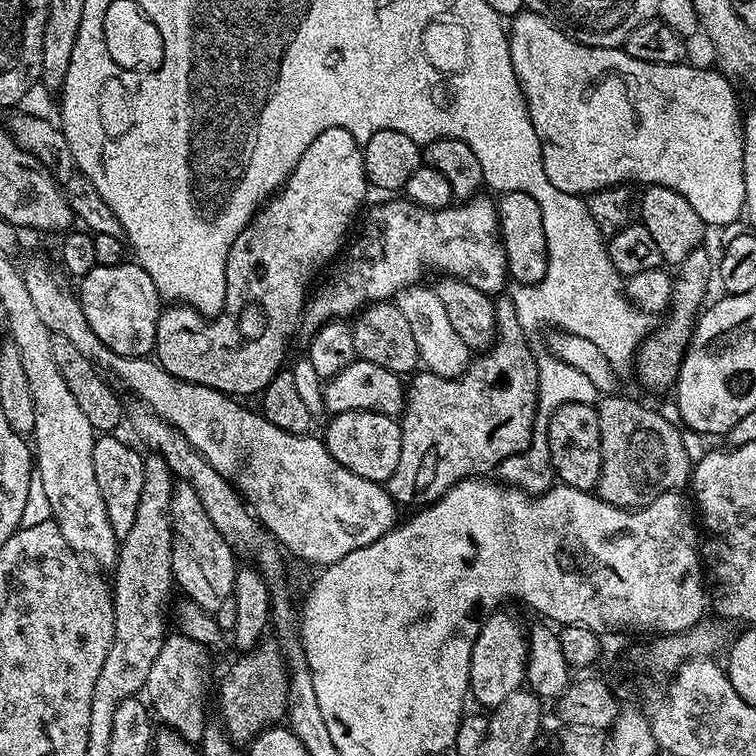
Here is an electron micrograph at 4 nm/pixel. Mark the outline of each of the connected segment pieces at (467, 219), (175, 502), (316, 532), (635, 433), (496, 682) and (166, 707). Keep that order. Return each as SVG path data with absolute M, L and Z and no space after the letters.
M477 194L446 208L423 208L407 198L388 200L385 204L374 205L372 209L369 207L368 217L366 217L366 212L363 217L364 225L361 226L356 241L353 244L351 241L343 249L339 259L331 265L332 273L324 281L321 279L305 299L302 317L303 331L306 330L305 333L308 334L317 332L322 325L329 324L332 320L355 317L370 304L391 301L401 288L423 281L420 279L424 276L424 268L433 268L436 274L458 278L474 286L474 290L500 294L496 292L503 290L504 280L506 281L509 273L507 259L504 257L503 242L500 239L497 201L491 195L488 196Z
M176 480L172 485L172 497L170 498L170 510L172 511L172 574L175 583L197 604L200 610L215 610L221 606L224 599L231 597L234 578L238 567L237 553L214 530L214 522L210 522L210 514L206 514L201 499L198 498L198 490L190 486L186 480Z
M32 256L22 264L24 285L30 293L30 299L38 313L38 319L51 330L52 334L62 334L90 362L107 374L121 389L129 388L136 395L135 399L143 404L148 411L162 418L170 426L174 426L190 442L218 474L232 481L249 508L256 513L257 520L264 525L277 544L289 557L298 556L308 564L327 566L338 562L346 554L354 550L362 550L362 546L370 546L370 542L378 542L382 534L386 534L398 523L398 505L389 494L384 484L375 484L373 480L358 478L346 466L334 462L328 453L323 439L319 435L295 436L286 430L278 430L271 422L264 419L259 411L251 412L243 408L239 399L227 396L224 392L214 390L210 386L191 384L185 380L174 378L155 359L148 356L123 356L114 354L94 330L86 322L86 314L82 310L77 293L67 284L69 281L55 280L48 264L40 256Z
M605 395L596 408L602 438L602 470L595 491L601 500L619 508L646 508L662 494L681 491L691 481L694 460L688 457L688 448L680 437L679 427L676 429L662 413L620 395Z
M497 610L485 615L482 630L474 638L474 650L470 654L470 678L468 691L471 699L485 704L488 710L494 709L510 694L525 687L528 675L528 638L523 628L510 613Z
M188 634L169 635L144 683L143 695L153 717L194 745L199 745L206 727L204 695L208 692L208 652L205 645L192 640Z

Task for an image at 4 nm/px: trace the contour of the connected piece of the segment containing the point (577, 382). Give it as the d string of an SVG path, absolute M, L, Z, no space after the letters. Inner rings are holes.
M543 354L537 355L536 365L538 366L538 402L536 403L536 410L539 415L536 417L536 425L532 428L532 441L521 452L510 454L510 458L502 458L502 462L497 464L494 469L495 475L500 475L497 477L501 481L518 487L529 494L546 492L554 484L552 459L550 458L550 446L548 445L548 417L556 413L558 406L566 406L570 402L595 405L598 400L594 382L590 382L590 378L586 378L586 374L582 374L582 370L574 370L574 366L566 366L566 362L562 362L557 356L551 354L545 354L545 356Z

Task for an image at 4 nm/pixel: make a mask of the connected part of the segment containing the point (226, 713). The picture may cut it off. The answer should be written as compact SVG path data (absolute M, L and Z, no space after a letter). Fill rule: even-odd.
M271 638L241 656L244 657L229 666L220 684L219 719L233 744L247 746L259 732L279 725L285 719L288 711L288 671L281 645L277 641L275 644Z

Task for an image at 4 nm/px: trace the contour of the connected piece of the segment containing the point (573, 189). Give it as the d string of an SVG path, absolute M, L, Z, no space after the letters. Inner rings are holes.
M521 10L511 17L508 32L510 58L514 66L514 74L520 83L520 89L528 103L528 117L532 120L534 130L542 146L542 166L546 170L546 178L558 186L566 194L587 197L589 192L600 192L603 188L615 188L627 185L628 180L637 180L640 186L666 186L670 190L678 190L706 226L718 224L725 226L741 219L744 212L744 171L742 170L742 146L744 145L744 126L742 123L742 108L736 105L736 92L732 89L733 81L723 72L712 68L695 68L692 62L683 64L651 64L638 62L638 58L630 58L630 54L619 48L595 48L580 44L577 40L555 24L551 24L545 16L537 12Z

